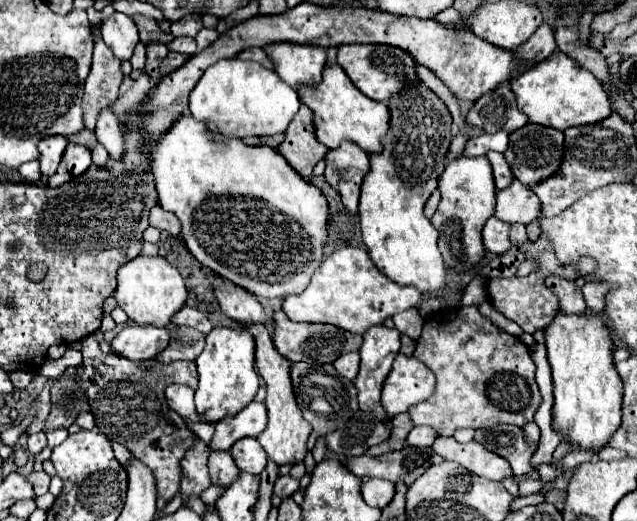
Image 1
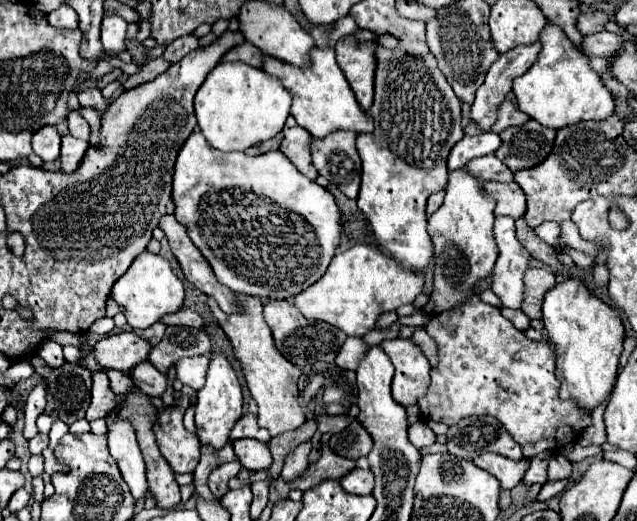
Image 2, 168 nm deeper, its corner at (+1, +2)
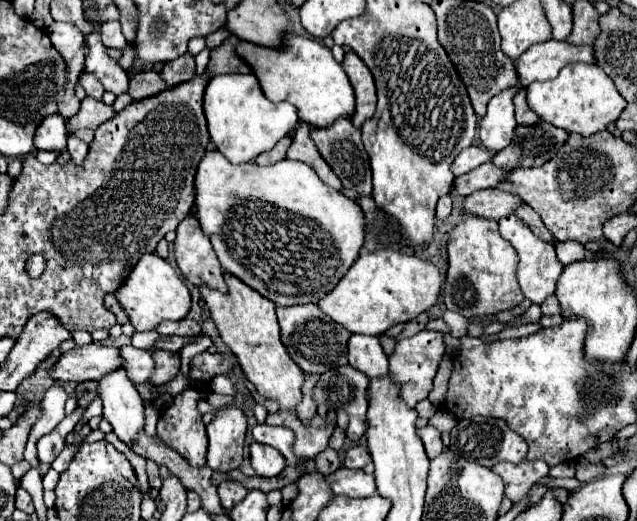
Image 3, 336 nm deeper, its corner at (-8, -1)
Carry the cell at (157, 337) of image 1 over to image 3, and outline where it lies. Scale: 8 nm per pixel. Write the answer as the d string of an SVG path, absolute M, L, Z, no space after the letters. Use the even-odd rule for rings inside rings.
M74 346L70 352L64 352L58 362L48 372L50 378L58 382L86 382L100 380L104 374L122 368L124 360L114 346Z

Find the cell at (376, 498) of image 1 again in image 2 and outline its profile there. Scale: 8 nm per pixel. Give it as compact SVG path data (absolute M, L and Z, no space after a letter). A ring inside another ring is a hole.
M353 469L349 475L341 479L341 485L347 493L355 495L371 495L371 489L375 487L375 475L371 471Z

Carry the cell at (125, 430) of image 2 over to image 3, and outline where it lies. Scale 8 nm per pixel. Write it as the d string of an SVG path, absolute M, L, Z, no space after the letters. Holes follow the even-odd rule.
M124 368L98 380L98 396L104 404L104 418L112 424L124 444L132 444L144 428L144 402Z

